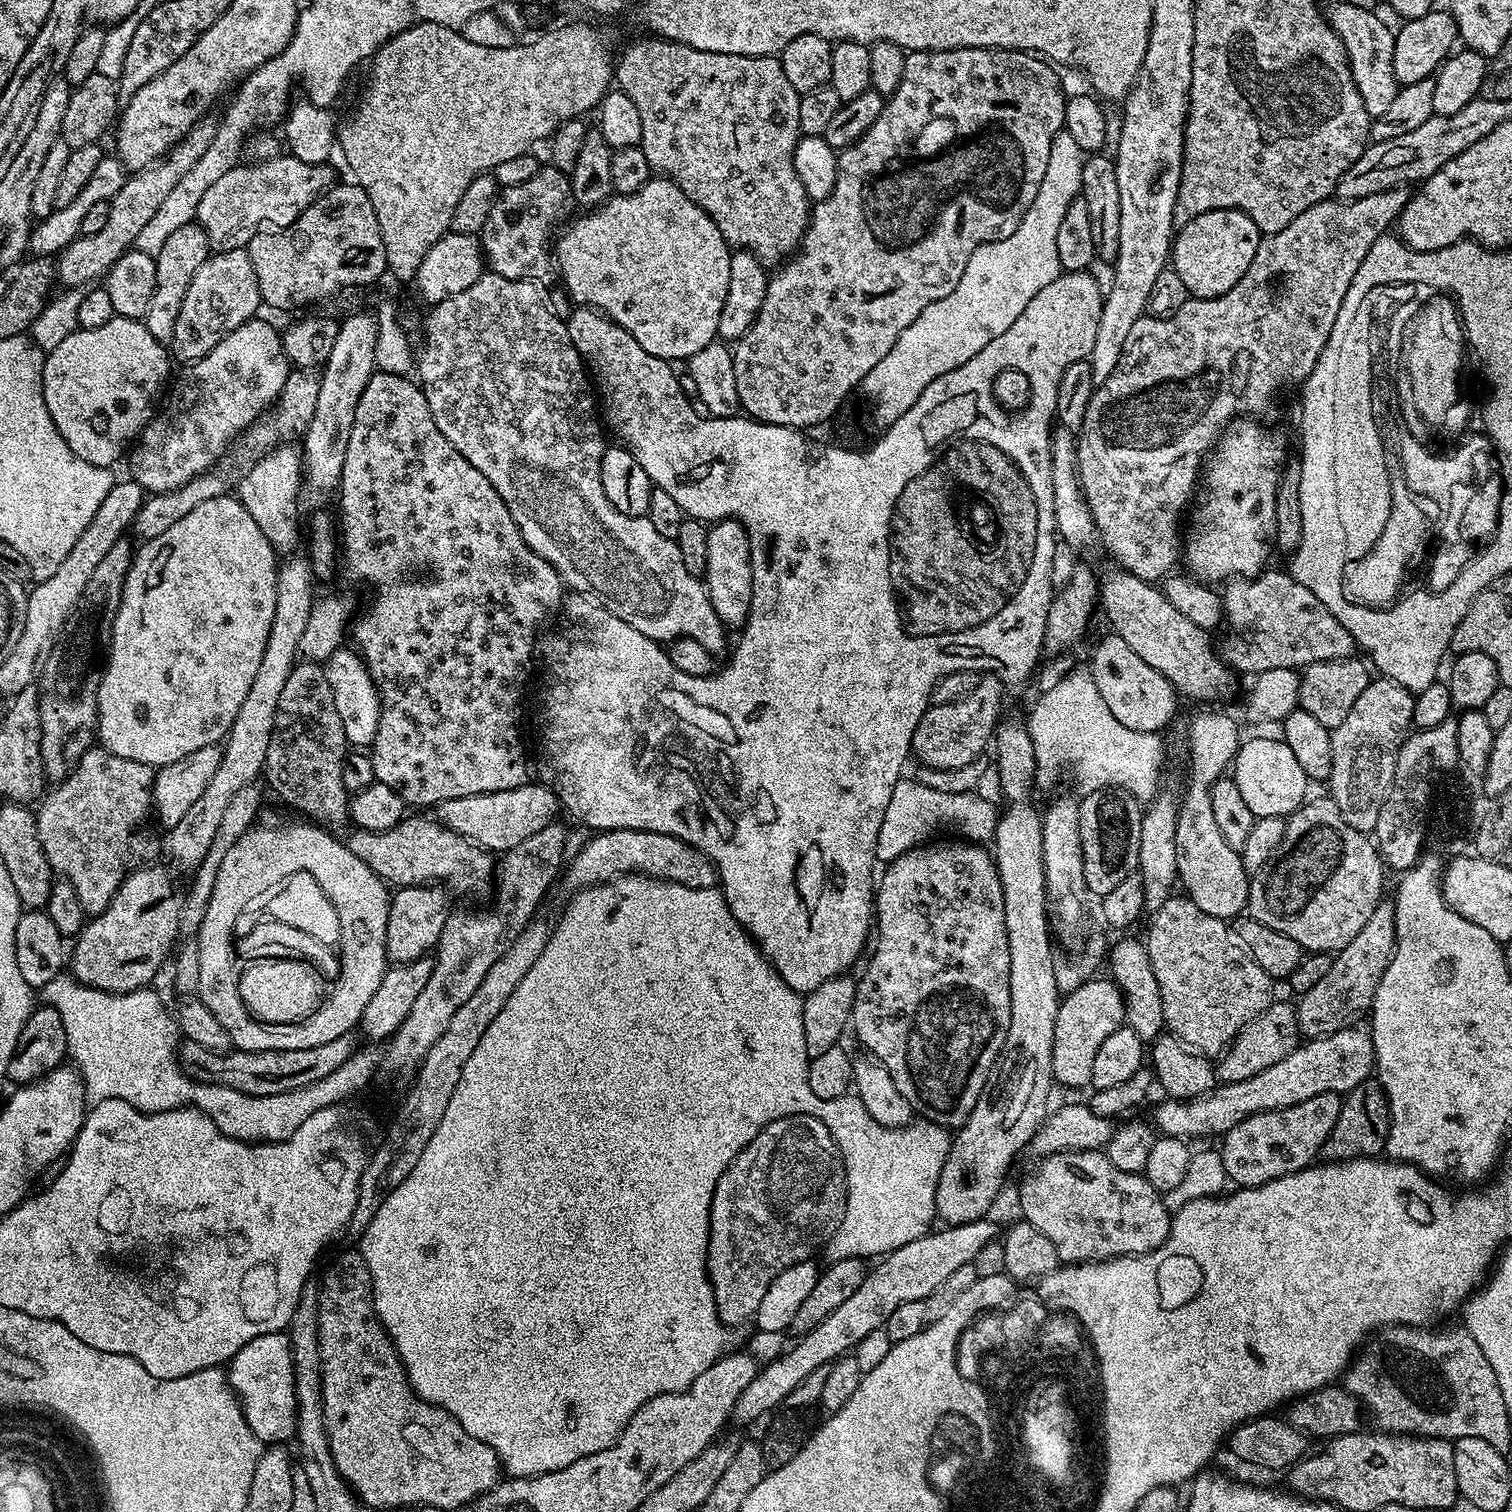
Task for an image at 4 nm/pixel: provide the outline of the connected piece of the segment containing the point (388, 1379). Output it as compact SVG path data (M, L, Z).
M359 1251L342 1253L333 1262L332 1268L340 1272L333 1280L328 1276L318 1280L318 1354L324 1425L338 1474L368 1510L407 1510L412 1504L434 1506L437 1510L463 1509L465 1504L472 1503L483 1492L489 1492L501 1479L499 1458L490 1446L486 1446L486 1442L478 1442L474 1434L466 1434L466 1430L462 1430L462 1426L446 1410L416 1395L392 1339L374 1310L372 1294L368 1291L372 1287L372 1277L368 1274L360 1276L362 1257Z

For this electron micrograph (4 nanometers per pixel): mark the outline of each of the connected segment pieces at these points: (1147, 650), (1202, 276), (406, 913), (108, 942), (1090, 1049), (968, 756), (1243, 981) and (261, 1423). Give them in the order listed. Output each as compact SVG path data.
M1112 566L1112 569L1099 575L1098 602L1111 624L1111 631L1124 639L1138 657L1167 678L1181 697L1186 696L1192 700L1228 700L1235 694L1237 673L1224 663L1217 649L1216 652L1212 649L1212 644L1208 641L1209 633L1194 626L1194 622L1181 614L1157 585L1142 580L1119 566Z
M1233 208L1210 210L1206 214L1198 214L1194 222L1190 222L1175 233L1171 244L1170 268L1182 278L1189 297L1197 300L1218 298L1226 294L1226 290L1233 288L1242 278L1242 274L1246 274L1246 270L1250 270L1250 262L1254 262L1254 250L1258 250L1261 239L1262 233L1258 226L1254 226L1254 222L1246 214Z
M431 883L397 887L391 893L386 918L386 954L392 964L417 960L419 956L425 956L435 949L450 911L447 898L443 887Z
M151 864L129 872L110 906L91 917L75 937L76 945L70 948L70 974L79 984L103 992L133 992L149 987L160 967L167 960L169 963L181 939L178 920L184 896L181 889L176 889L175 878L162 865Z
M1111 978L1105 980L1085 979L1073 992L1061 999L1058 1018L1054 1022L1054 1050L1052 1051L1052 1078L1057 1085L1065 1084L1068 1088L1088 1088L1092 1083L1094 1070L1094 1054L1102 1047L1102 1042L1114 1034L1125 1023L1124 996L1119 986Z
M983 673L965 699L931 705L924 712L912 739L915 759L917 756L924 765L936 770L958 770L970 765L985 750L996 728L1005 694L996 675Z
M1173 894L1169 896L1166 902L1162 902L1162 906L1158 906L1156 912L1151 913L1152 921L1148 924L1148 938L1146 937L1146 947L1149 954L1150 964L1153 966L1154 976L1158 980L1159 993L1162 998L1162 1014L1164 1015L1164 1023L1167 1031L1171 1035L1177 1036L1185 1046L1195 1050L1200 1054L1220 1054L1231 1044L1232 1039L1241 1032L1254 1018L1258 1018L1258 1014L1262 1014L1262 1010L1266 1010L1269 1004L1273 1003L1273 985L1274 980L1258 966L1258 962L1243 947L1238 937L1232 932L1229 921L1220 920L1213 914L1206 914L1200 910L1195 903L1184 894Z
M287 1331L275 1332L274 1334L262 1334L238 1354L234 1354L226 1365L226 1379L232 1391L236 1394L236 1399L240 1402L240 1409L244 1411L246 1422L250 1430L258 1437L261 1445L280 1446L291 1441L296 1434L296 1387L294 1386L294 1362L292 1361L292 1347L288 1341Z

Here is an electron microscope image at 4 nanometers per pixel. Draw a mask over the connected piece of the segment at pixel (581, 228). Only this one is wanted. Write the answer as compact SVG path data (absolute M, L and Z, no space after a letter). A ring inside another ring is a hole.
M667 178L647 180L641 188L634 190L634 194L626 194L625 196L613 194L599 208L585 211L580 215L584 216L578 217L572 225L569 223L554 240L554 268L555 271L556 268L560 271L560 280L564 283L565 288L563 291L573 305L595 308L597 312L604 313L615 324L622 326L622 330L626 330L634 338L634 342L638 346L642 346L642 350L646 350L646 354L654 354L660 360L687 361L689 356L698 354L698 350L702 350L702 346L711 344L717 339L718 314L722 314L722 302L726 302L726 286L730 286L732 252L730 245L722 238L718 226L714 226L712 219L698 205L690 202L690 198L686 198L686 194L682 194L682 190L675 182Z

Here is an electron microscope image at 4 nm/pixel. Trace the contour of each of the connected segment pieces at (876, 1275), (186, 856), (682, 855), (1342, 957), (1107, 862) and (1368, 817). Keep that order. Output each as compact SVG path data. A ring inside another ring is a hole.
M985 1218L969 1224L944 1226L941 1227L941 1232L929 1231L927 1236L914 1238L914 1242L906 1242L906 1246L898 1246L898 1250L889 1252L877 1263L880 1265L873 1272L871 1269L865 1275L862 1286L858 1286L858 1291L851 1298L846 1298L846 1302L842 1302L842 1306L838 1306L838 1310L826 1314L826 1318L822 1318L822 1322L818 1322L818 1326L814 1326L814 1330L803 1333L797 1339L800 1341L789 1352L781 1354L780 1360L772 1360L765 1368L763 1365L757 1371L754 1382L750 1382L750 1386L746 1386L746 1390L742 1390L732 1411L731 1419L737 1420L740 1424L752 1424L763 1412L772 1412L776 1407L779 1409L784 1403L786 1394L790 1394L790 1390L794 1390L794 1386L798 1386L798 1382L802 1382L802 1378L806 1378L812 1371L818 1370L818 1366L831 1364L833 1360L839 1360L841 1356L851 1353L856 1344L862 1342L862 1338L866 1338L866 1334L874 1334L874 1330L883 1328L884 1323L890 1318L890 1314L894 1314L894 1310L898 1310L898 1306L903 1306L906 1302L925 1300L927 1296L934 1294L934 1290L938 1290L938 1286L942 1286L942 1282L946 1282L946 1278L950 1278L950 1274L954 1274L954 1270L973 1263L978 1250L982 1250L982 1246L986 1246L991 1240L997 1239L998 1232L996 1233L996 1228L990 1221L991 1219Z
M268 640L266 654L262 654L262 666L258 666L258 674L254 676L254 686L250 686L250 694L246 694L246 702L242 702L242 710L238 710L238 718L234 718L232 728L228 731L222 744L222 762L218 766L214 778L210 778L210 786L202 790L198 802L182 814L178 826L167 833L168 852L184 868L195 870L204 858L210 844L214 842L214 834L221 825L225 809L233 801L234 794L247 784L253 783L264 771L266 750L270 746L270 738L274 730L274 718L278 706L278 694L282 694L282 686L286 686L286 678L290 678L290 670L298 663L300 643L296 640Z
M615 828L609 832L596 832L593 837L593 840L585 839L573 855L577 856L567 861L562 881L571 890L591 888L593 884L604 884L607 880L629 874L651 876L654 880L669 880L691 888L717 887L716 867L702 853L694 850L694 846L670 834Z
M1382 902L1370 914L1370 919L1366 921L1366 926L1358 930L1358 935L1344 947L1341 952L1332 956L1330 971L1310 990L1306 990L1299 997L1300 1004L1295 1005L1296 1021L1300 1027L1301 1037L1315 1038L1317 1036L1329 1036L1340 1028L1349 1027L1353 1023L1355 1016L1360 1016L1369 1011L1372 1006L1372 999L1382 982L1382 974L1390 962L1392 953L1396 951L1396 909L1391 903Z
M1099 788L1079 801L1082 858L1086 886L1093 897L1102 898L1138 869L1138 841L1142 834L1141 801L1121 788Z
M1372 678L1366 690L1358 694L1358 702L1350 706L1350 714L1346 714L1339 726L1331 729L1332 765L1326 781L1326 792L1334 806L1338 806L1342 822L1346 822L1346 826L1355 832L1375 833L1378 810L1392 786L1402 737L1412 728L1415 701L1415 695L1401 684Z

